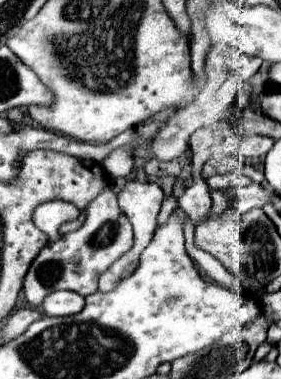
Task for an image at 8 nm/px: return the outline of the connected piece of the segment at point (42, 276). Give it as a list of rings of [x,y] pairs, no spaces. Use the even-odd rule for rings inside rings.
[[[105,187],[105,191],[101,191],[99,197],[93,199],[93,203],[87,207],[87,221],[83,223],[83,227],[59,237],[57,241],[47,243],[41,249],[41,253],[35,257],[25,277],[25,287],[23,287],[25,297],[33,307],[39,307],[41,299],[45,299],[49,291],[57,291],[57,289],[69,289],[87,297],[97,291],[99,275],[131,247],[133,247],[131,223],[117,207],[117,195],[113,193],[113,189]],[[97,249],[101,249],[101,253],[97,253]]]

